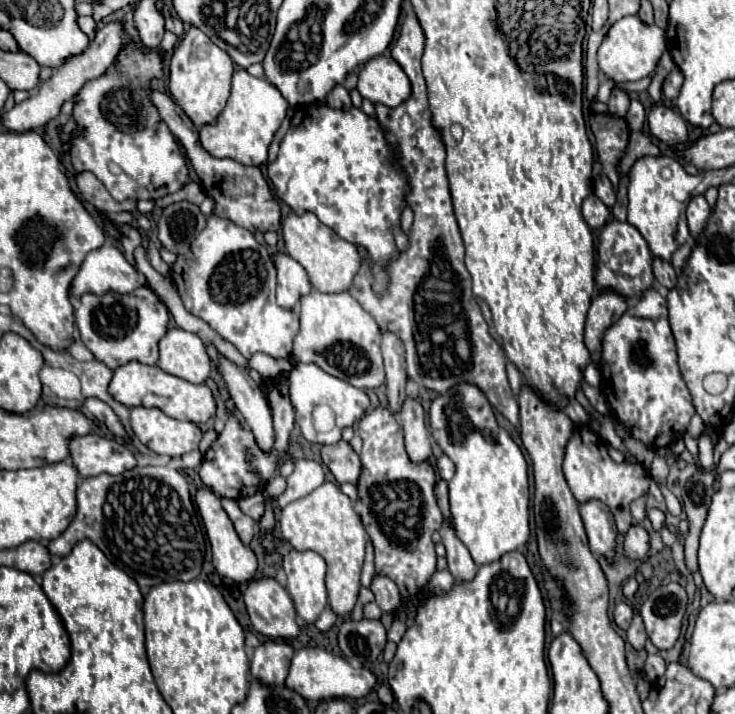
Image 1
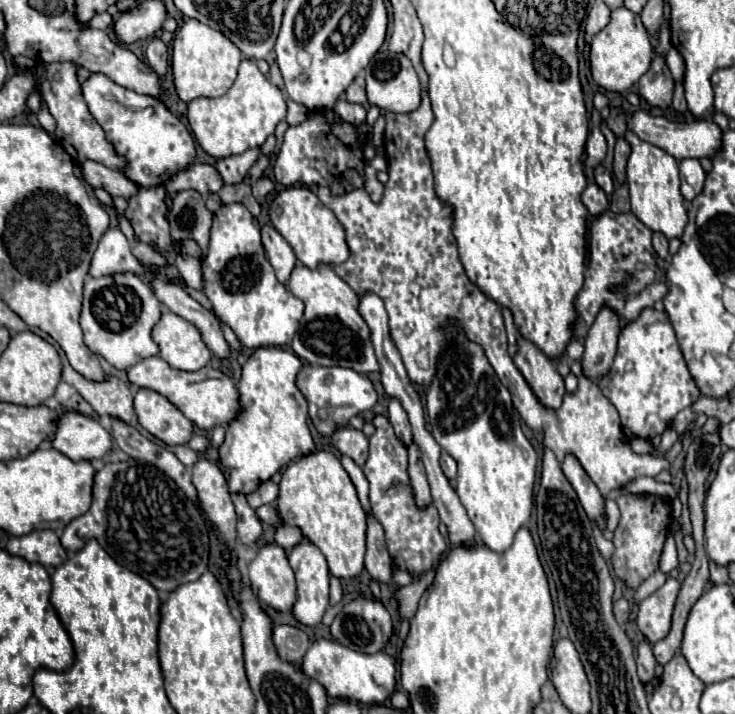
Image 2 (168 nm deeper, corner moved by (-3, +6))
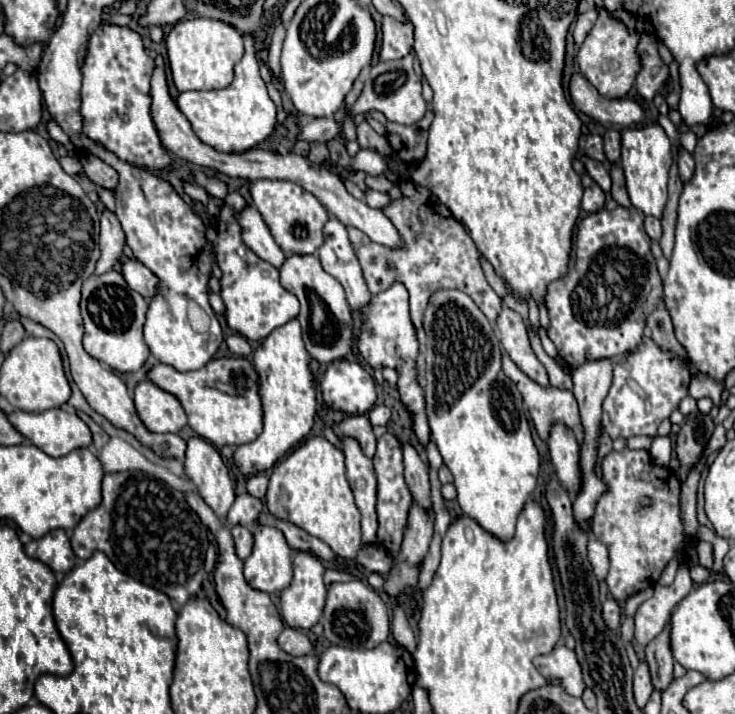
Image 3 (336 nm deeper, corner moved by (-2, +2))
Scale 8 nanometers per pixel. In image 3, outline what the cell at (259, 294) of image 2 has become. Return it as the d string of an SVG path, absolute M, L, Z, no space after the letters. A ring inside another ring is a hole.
M223 205L217 219L217 263L223 271L219 283L221 299L225 303L225 319L235 333L247 337L249 341L263 341L273 329L289 323L299 315L299 301L295 299L295 295L281 287L279 271L259 259L243 243L237 215L239 213L233 207Z

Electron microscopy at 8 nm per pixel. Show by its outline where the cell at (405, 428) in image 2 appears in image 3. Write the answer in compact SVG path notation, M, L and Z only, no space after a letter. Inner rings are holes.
M403 443L403 467L405 467L405 481L411 489L411 495L415 501L419 501L421 507L429 509L429 475L427 465L419 457L417 449L411 443Z

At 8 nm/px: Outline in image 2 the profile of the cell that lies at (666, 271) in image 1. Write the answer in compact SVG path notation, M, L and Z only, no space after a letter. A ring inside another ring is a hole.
M658 231L652 233L652 245L654 245L656 253L658 253L662 259L668 257L668 239L666 239L664 235L660 235Z

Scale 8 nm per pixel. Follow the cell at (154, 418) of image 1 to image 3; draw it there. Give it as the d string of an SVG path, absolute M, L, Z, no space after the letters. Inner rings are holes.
M141 381L135 387L133 401L139 419L151 433L179 433L187 425L181 403L151 381Z

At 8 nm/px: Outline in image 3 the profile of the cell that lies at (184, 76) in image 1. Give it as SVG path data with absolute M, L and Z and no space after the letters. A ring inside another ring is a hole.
M185 19L177 23L165 37L169 67L173 73L173 83L183 91L211 91L225 89L233 81L233 67L243 57L243 37L235 27L213 19Z

